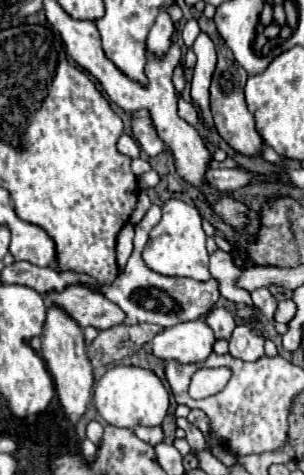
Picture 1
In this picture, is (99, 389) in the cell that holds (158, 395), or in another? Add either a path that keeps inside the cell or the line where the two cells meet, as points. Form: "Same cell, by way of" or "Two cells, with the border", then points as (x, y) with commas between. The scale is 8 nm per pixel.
Same cell, by way of (111, 388)

